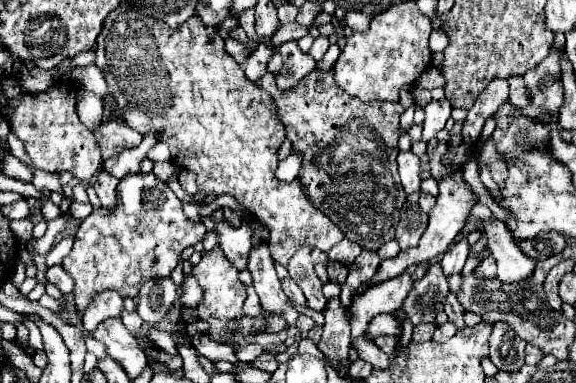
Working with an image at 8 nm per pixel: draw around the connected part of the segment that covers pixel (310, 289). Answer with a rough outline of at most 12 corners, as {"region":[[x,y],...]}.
{"region":[[309,248],[293,254],[287,270],[307,298],[323,312],[327,300],[311,264]]}

